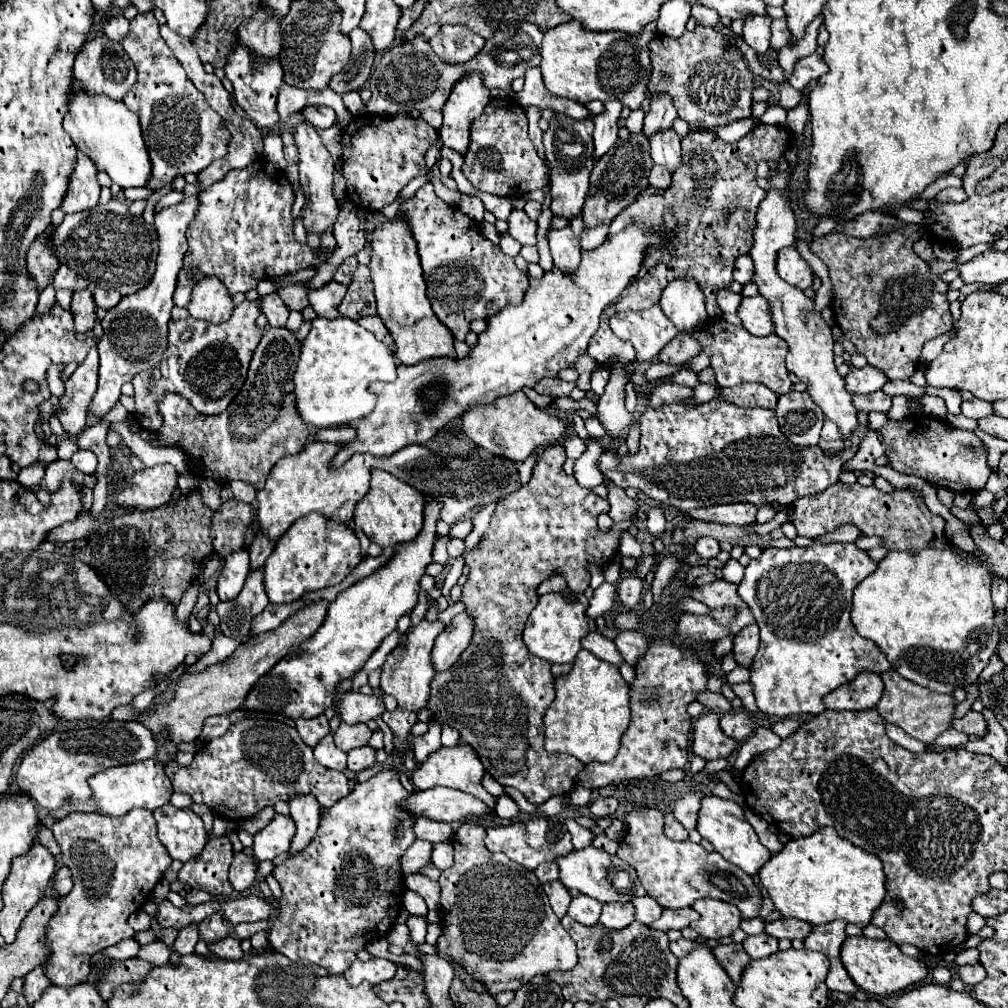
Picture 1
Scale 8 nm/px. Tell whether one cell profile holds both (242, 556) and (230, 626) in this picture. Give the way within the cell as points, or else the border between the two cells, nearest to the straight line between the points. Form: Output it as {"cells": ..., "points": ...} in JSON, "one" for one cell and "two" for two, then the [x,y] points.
{"cells":"two","points":[[221,602],[232,601],[239,595],[245,586],[245,581],[250,571]]}

